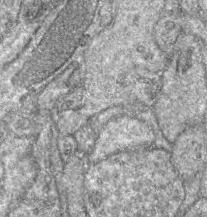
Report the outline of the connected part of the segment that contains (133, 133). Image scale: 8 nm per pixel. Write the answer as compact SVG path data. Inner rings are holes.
M119 116L104 125L85 160L90 164L120 151L148 149L154 140L155 135L145 122L133 116Z

